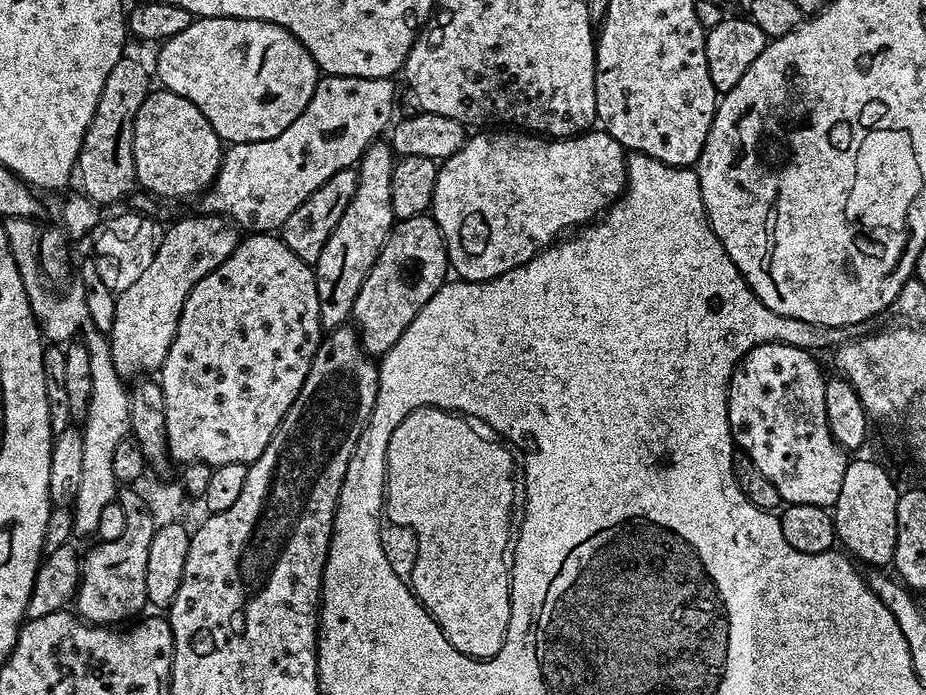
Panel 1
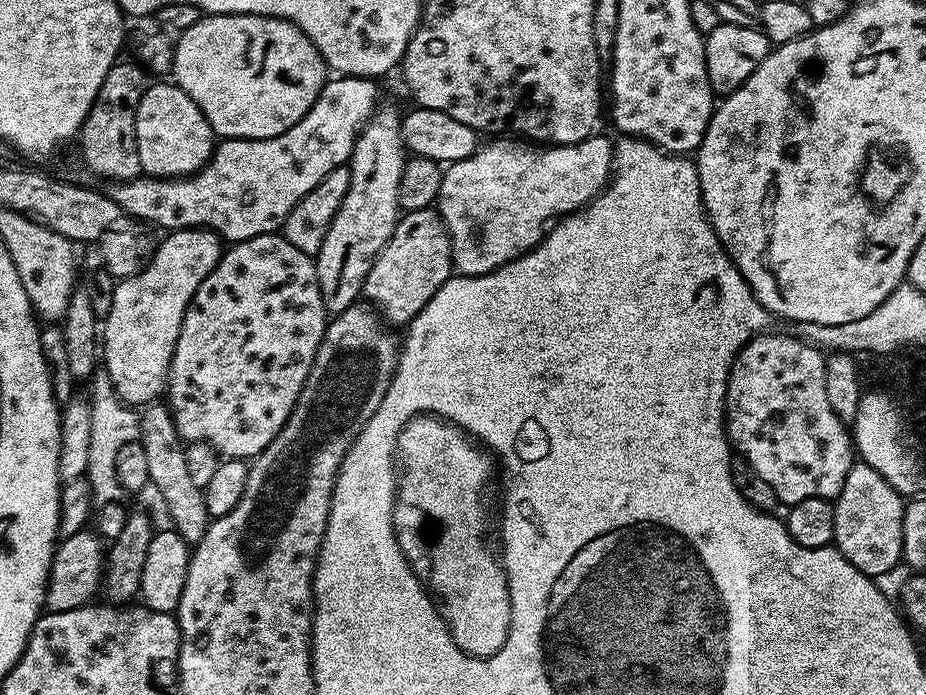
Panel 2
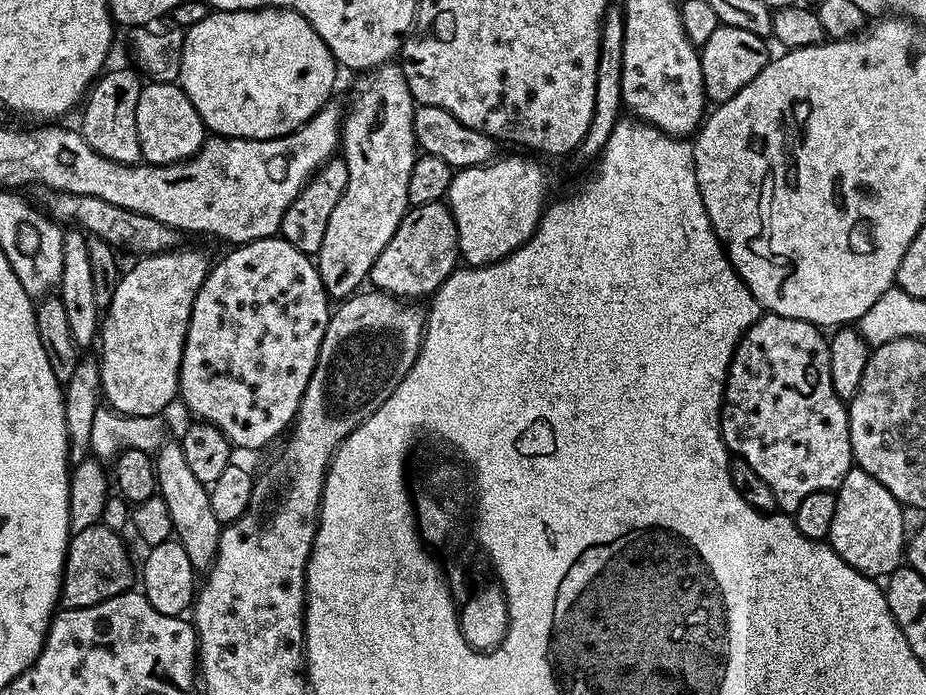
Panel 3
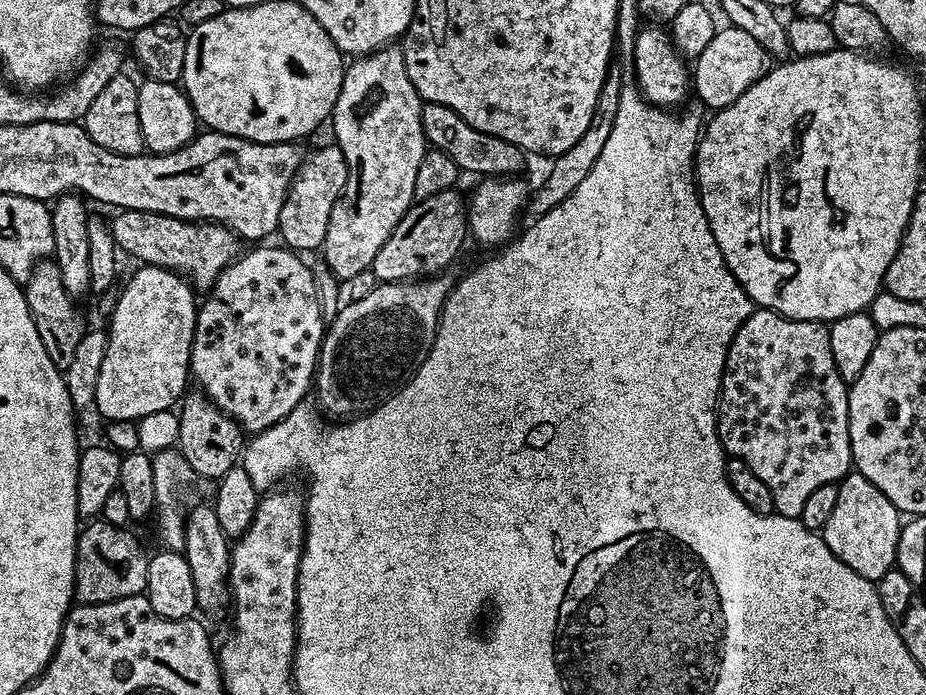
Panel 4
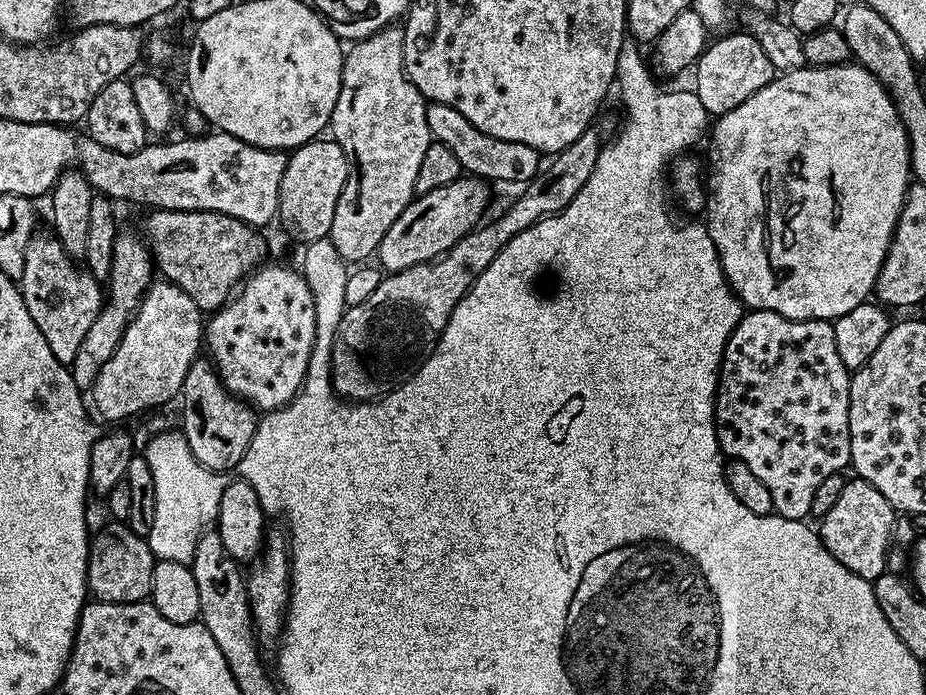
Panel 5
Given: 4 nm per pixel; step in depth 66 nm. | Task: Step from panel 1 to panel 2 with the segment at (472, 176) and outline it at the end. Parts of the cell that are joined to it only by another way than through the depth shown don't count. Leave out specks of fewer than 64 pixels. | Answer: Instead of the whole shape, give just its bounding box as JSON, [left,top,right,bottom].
[435,135,614,276]

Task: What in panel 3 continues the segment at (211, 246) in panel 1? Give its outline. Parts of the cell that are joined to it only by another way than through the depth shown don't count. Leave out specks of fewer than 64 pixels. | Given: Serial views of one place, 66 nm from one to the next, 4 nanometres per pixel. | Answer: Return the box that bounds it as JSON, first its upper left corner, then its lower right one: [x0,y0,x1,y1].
[98,247,210,416]

